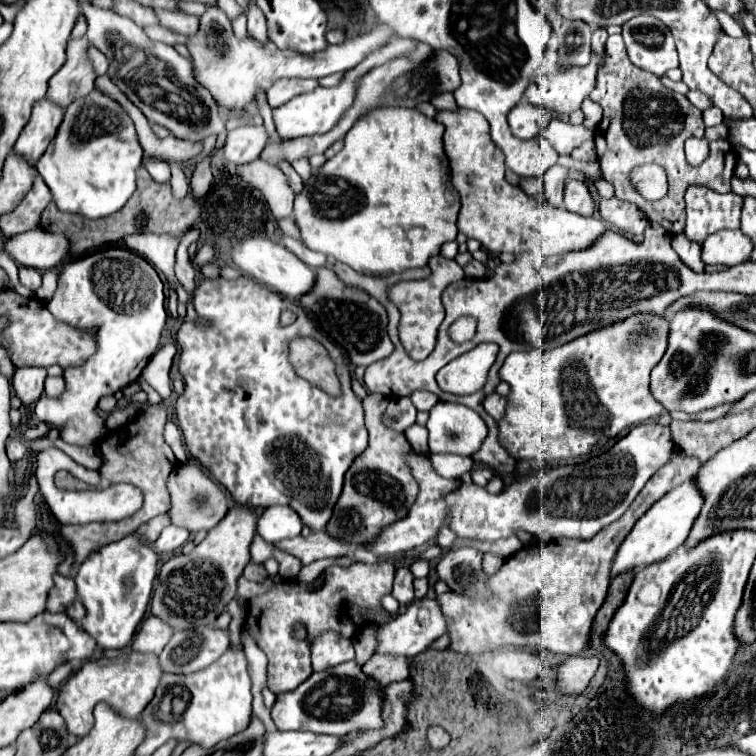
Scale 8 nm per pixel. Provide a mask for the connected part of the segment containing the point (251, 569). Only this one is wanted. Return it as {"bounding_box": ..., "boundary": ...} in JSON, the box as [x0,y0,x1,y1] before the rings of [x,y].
{"bounding_box":[243,562,267,582],"boundary":[[[249,562],[249,566],[245,568],[245,574],[243,574],[247,580],[251,582],[263,582],[267,578],[267,570],[261,566],[261,564],[255,564],[255,562]]]}

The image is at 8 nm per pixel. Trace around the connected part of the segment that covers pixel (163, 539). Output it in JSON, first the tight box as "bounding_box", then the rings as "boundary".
{"bounding_box":[153,526,189,554],"boundary":[[[167,526],[161,536],[157,538],[157,542],[153,544],[157,554],[173,554],[177,550],[183,548],[183,544],[189,540],[189,532],[177,526]]]}

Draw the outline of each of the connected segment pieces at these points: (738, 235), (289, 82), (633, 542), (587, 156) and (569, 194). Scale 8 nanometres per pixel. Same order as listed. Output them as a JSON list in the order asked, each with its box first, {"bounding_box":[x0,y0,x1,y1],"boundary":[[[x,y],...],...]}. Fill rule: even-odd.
[{"bounding_box":[701,230,753,264],"boundary":[[[721,230],[711,234],[701,246],[701,258],[705,264],[723,264],[723,256],[749,256],[753,242],[741,230]]]},{"bounding_box":[269,78,319,108],"boundary":[[[283,78],[277,80],[271,88],[269,88],[269,98],[271,98],[271,108],[277,108],[285,102],[289,102],[291,98],[303,94],[303,92],[311,92],[319,86],[317,80],[303,80],[303,78]]]},{"bounding_box":[611,478,703,578],"boundary":[[[689,478],[687,482],[679,484],[677,488],[673,488],[671,492],[667,492],[661,500],[657,500],[639,520],[637,524],[633,526],[633,530],[627,534],[627,538],[623,540],[623,544],[619,546],[619,552],[615,556],[615,562],[613,562],[613,570],[611,570],[611,576],[615,578],[617,574],[621,572],[627,572],[627,570],[641,570],[653,562],[659,562],[663,558],[667,558],[675,548],[679,548],[689,532],[691,532],[691,526],[695,524],[695,518],[699,516],[701,508],[703,508],[703,494],[697,486],[697,478]]]},{"bounding_box":[571,142,597,162],"boundary":[[[585,142],[583,146],[579,146],[571,158],[575,158],[577,162],[595,162],[597,160],[597,150],[595,150],[595,144],[593,142]]]},{"bounding_box":[565,178,595,216],"boundary":[[[569,178],[565,184],[565,208],[569,212],[581,214],[581,216],[593,216],[595,214],[595,204],[593,198],[585,186],[585,182],[577,180],[577,178]]]}]

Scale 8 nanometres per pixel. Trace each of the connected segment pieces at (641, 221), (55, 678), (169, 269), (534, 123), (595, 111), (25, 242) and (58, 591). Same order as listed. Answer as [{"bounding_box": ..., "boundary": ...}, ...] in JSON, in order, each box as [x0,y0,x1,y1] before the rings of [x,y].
[{"bounding_box":[599,198,645,234],"boundary":[[[601,198],[599,200],[599,214],[605,222],[613,228],[629,234],[643,234],[645,228],[645,214],[633,204],[617,198]]]},{"bounding_box":[47,662,73,690],"boundary":[[[69,662],[61,664],[47,677],[49,684],[54,690],[59,690],[59,685],[71,675],[71,672],[73,669]]]},{"bounding_box":[125,234,188,304],"boundary":[[[131,234],[125,238],[125,244],[129,250],[137,252],[141,258],[145,258],[159,274],[167,278],[167,282],[177,290],[178,300],[183,304],[188,302],[188,294],[179,284],[175,276],[175,250],[179,240],[175,238],[163,238],[157,234]]]},{"bounding_box":[509,102,553,140],"boundary":[[[519,102],[509,114],[509,126],[513,136],[521,140],[531,140],[541,134],[543,128],[547,128],[547,122],[551,122],[553,114],[549,110],[543,110],[539,106],[527,106],[525,102]]]},{"bounding_box":[581,98,601,130],"boundary":[[[585,98],[583,104],[581,104],[581,110],[583,110],[583,114],[585,114],[585,122],[583,122],[583,124],[585,124],[587,128],[595,130],[597,124],[601,122],[601,106],[595,104],[595,102],[591,102],[589,98]]]},{"bounding_box":[5,230,71,270],"boundary":[[[31,230],[9,238],[5,242],[5,250],[21,266],[51,270],[69,254],[71,242],[65,234]]]},{"bounding_box":[47,574,77,612],"boundary":[[[61,574],[55,576],[55,586],[47,598],[47,610],[49,612],[63,612],[77,600],[77,586],[71,578],[65,578]]]}]

